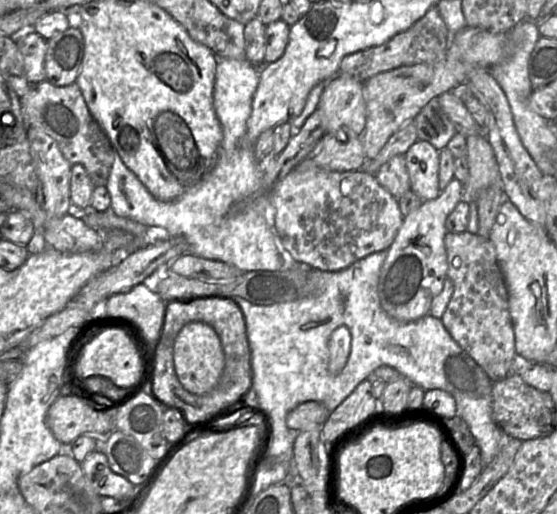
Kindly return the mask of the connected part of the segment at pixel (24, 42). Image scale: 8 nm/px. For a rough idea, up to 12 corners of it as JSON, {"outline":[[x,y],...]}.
{"outline":[[33,30],[17,37],[31,85],[46,80],[47,40]]}

